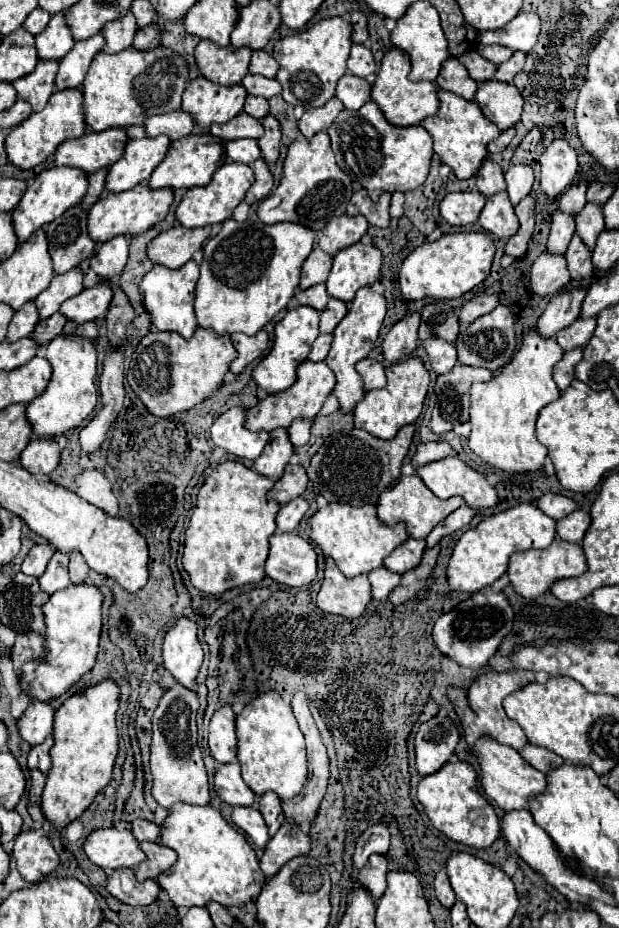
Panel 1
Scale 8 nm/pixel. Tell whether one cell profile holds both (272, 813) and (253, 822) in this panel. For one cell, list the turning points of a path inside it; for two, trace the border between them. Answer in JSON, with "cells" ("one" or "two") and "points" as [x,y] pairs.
{"cells":"two","points":[[257,809],[261,812],[261,815],[263,816],[265,823],[267,824],[268,834],[270,835],[270,838]]}

